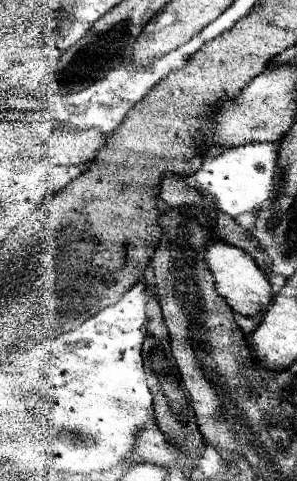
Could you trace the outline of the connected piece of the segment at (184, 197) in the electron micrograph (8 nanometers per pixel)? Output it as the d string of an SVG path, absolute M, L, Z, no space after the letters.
M169 173L161 179L157 193L159 193L159 197L161 197L169 207L181 207L181 205L201 203L199 191L195 191L193 187L189 187L185 179L173 177L173 175L169 175Z

